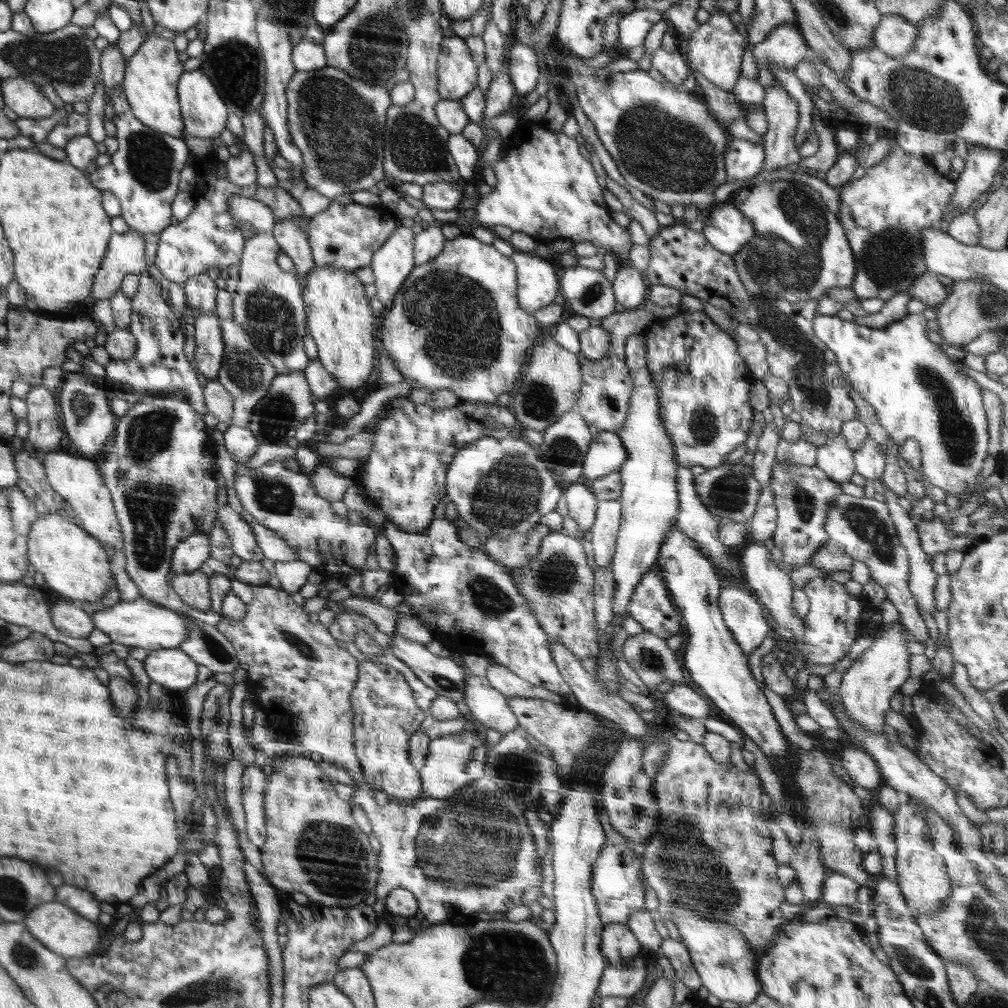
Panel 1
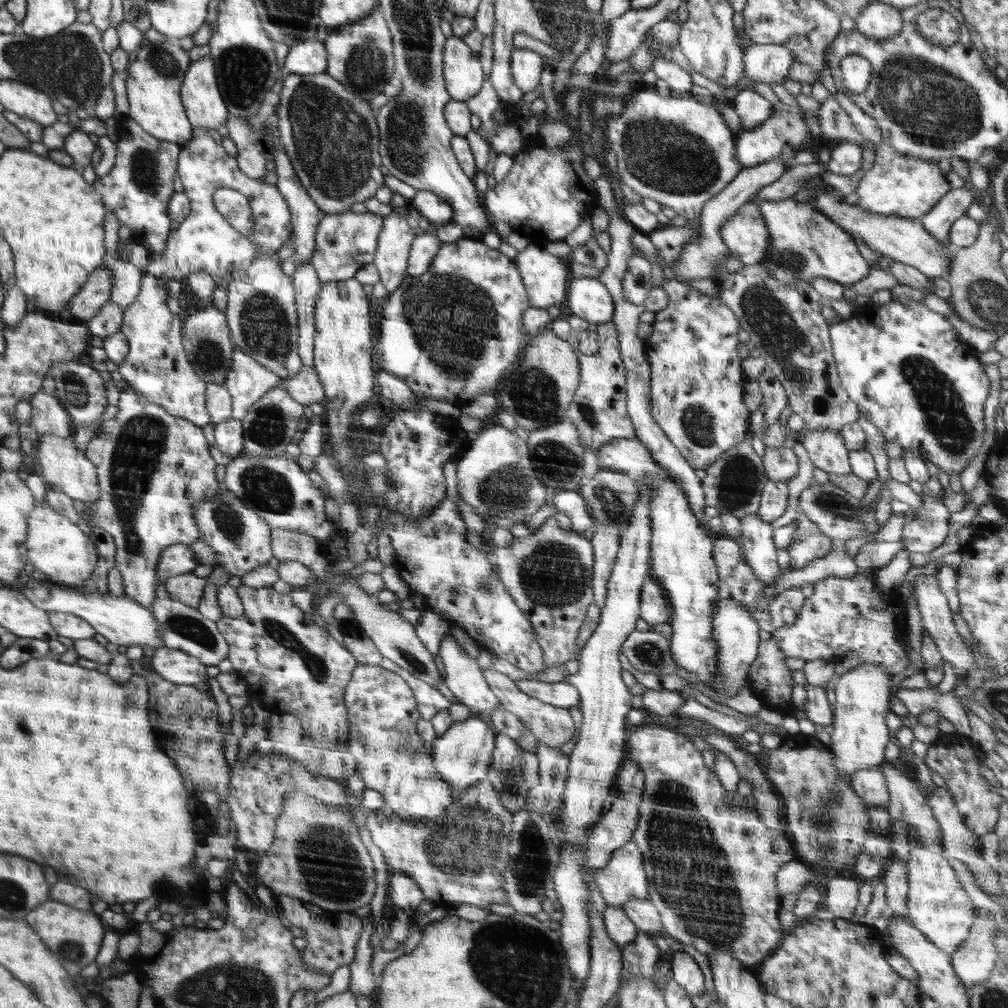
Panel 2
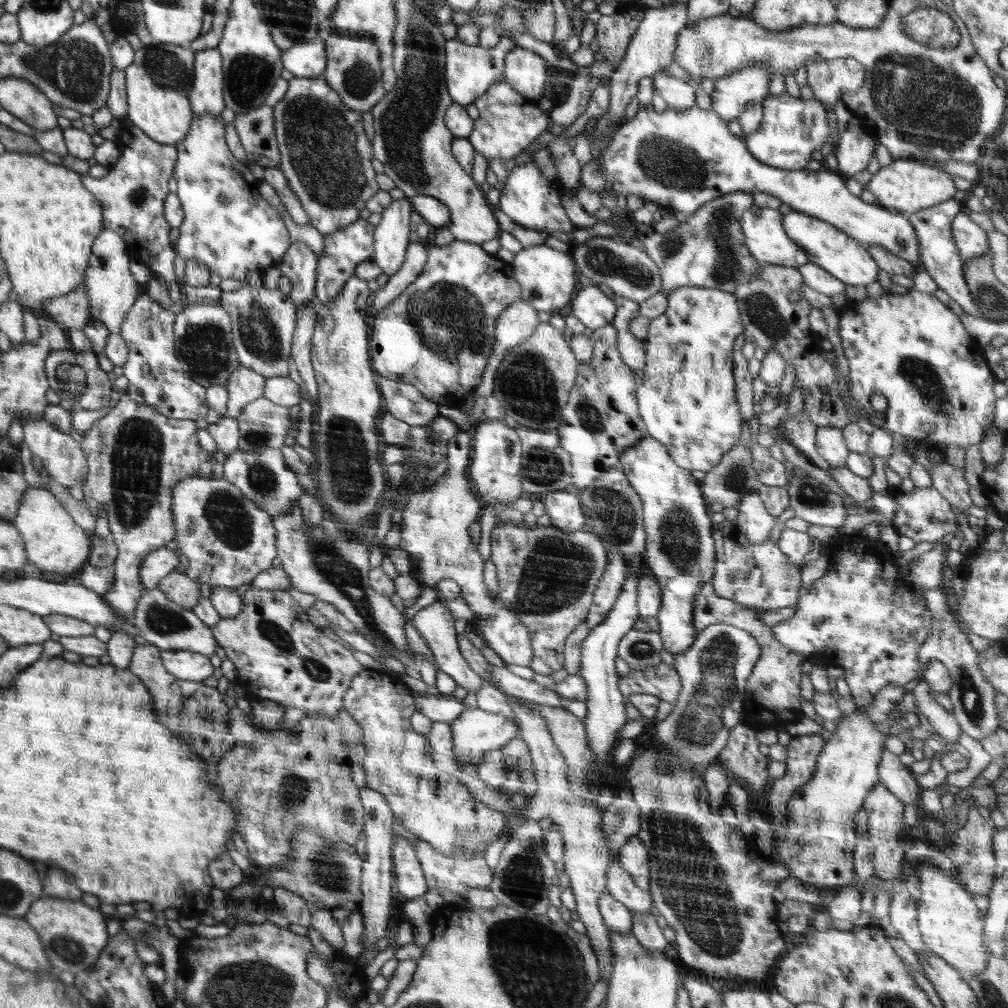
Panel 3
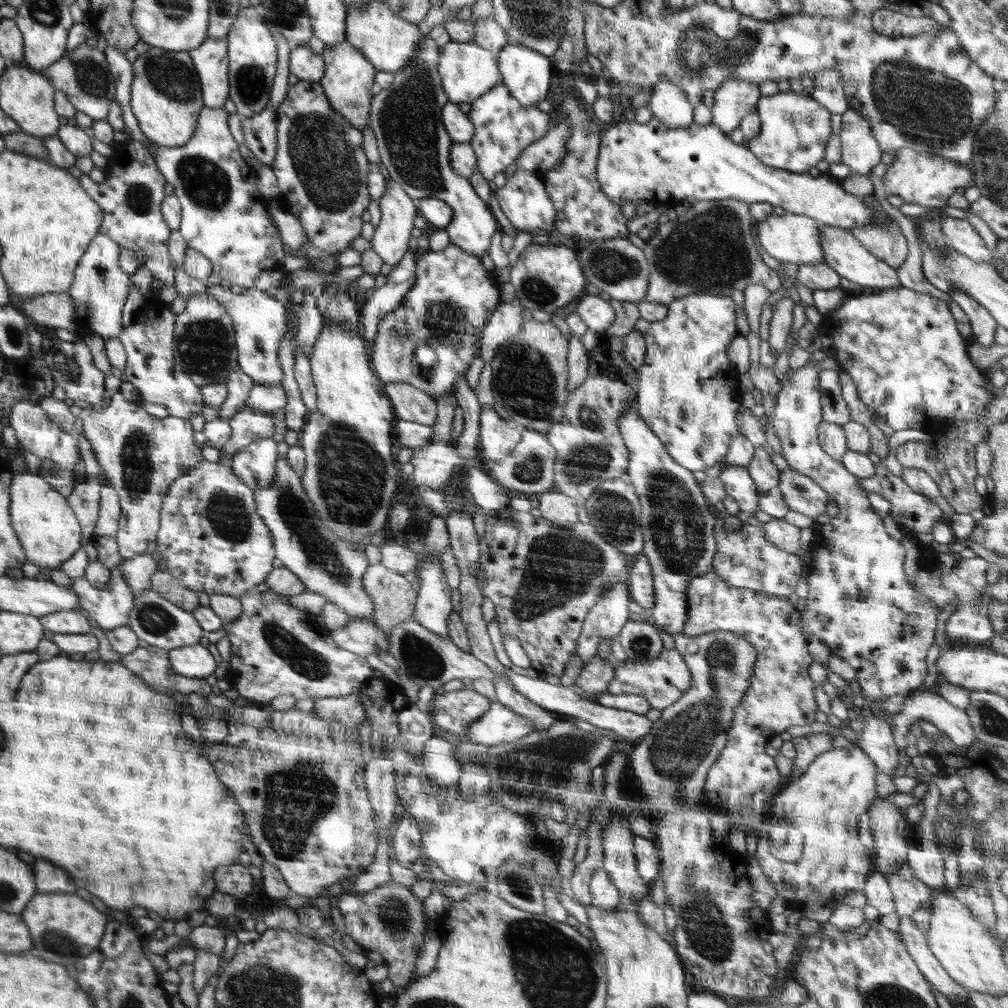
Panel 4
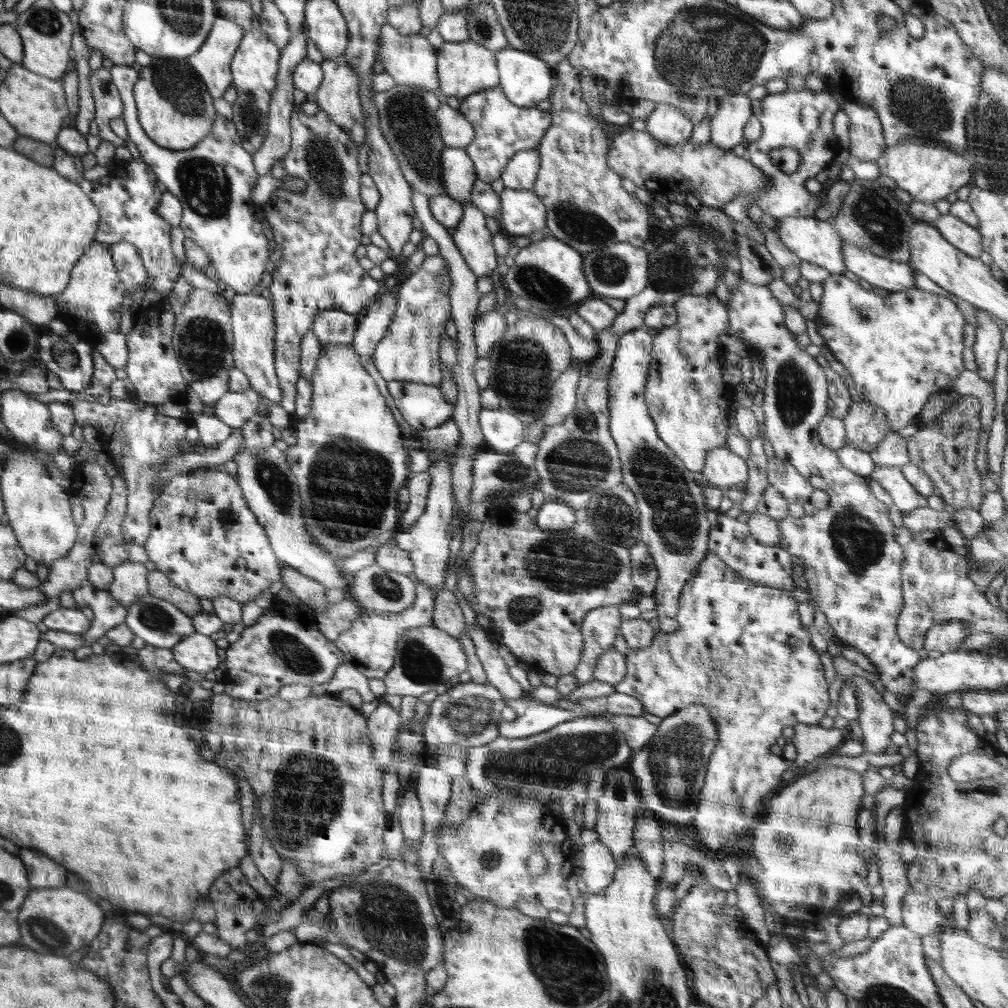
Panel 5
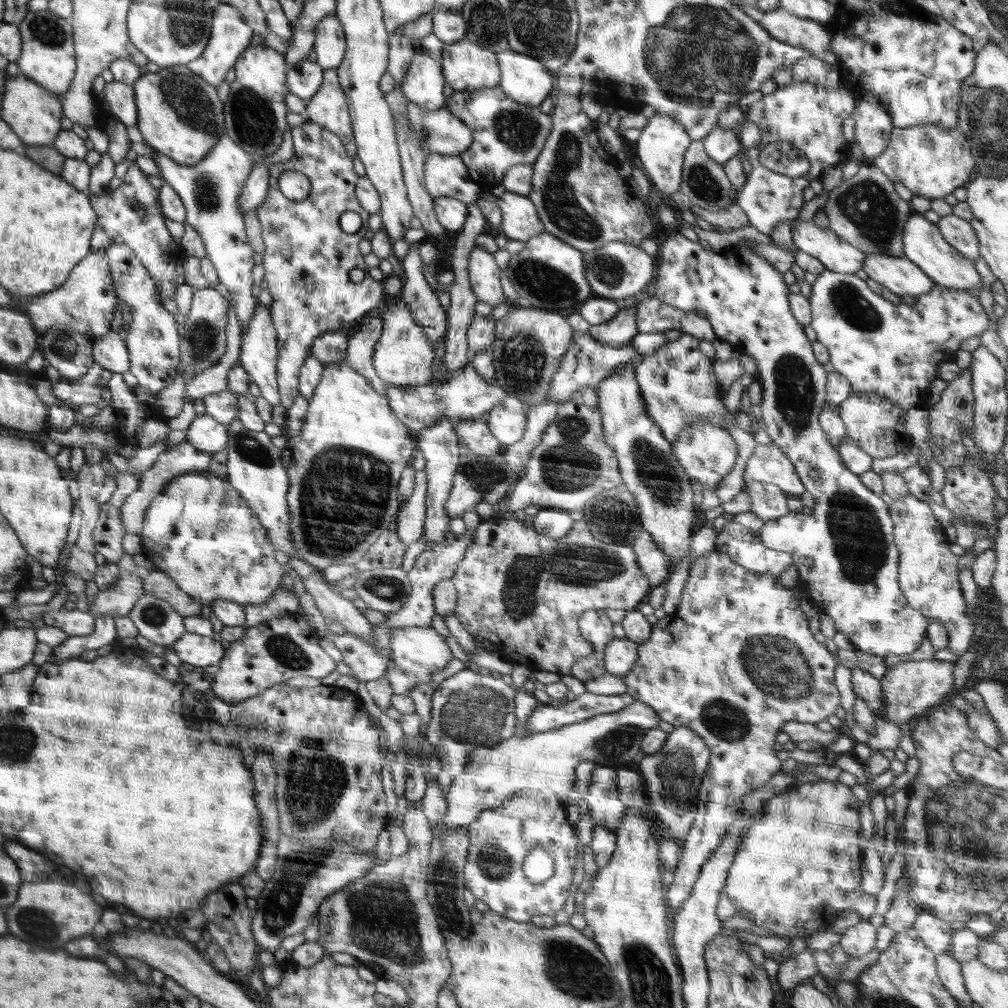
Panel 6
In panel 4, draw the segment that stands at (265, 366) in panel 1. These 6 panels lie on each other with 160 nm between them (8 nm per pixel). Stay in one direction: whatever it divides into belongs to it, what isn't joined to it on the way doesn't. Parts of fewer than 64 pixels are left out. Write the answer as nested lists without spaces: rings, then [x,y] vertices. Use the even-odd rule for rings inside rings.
[[[240,370],[232,372],[226,380],[228,397],[218,410],[219,418],[230,421],[238,414],[244,408],[244,402],[247,402],[255,384],[255,381],[246,373]]]

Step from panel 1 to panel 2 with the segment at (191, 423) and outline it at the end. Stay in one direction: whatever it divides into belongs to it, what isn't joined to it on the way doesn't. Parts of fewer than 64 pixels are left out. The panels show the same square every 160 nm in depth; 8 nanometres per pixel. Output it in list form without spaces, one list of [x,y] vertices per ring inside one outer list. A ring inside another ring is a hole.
[[[133,389],[120,394],[118,409],[114,418],[102,423],[103,429],[89,441],[85,451],[98,472],[100,491],[100,499],[90,504],[93,508],[88,520],[92,527],[101,528],[114,539],[117,548],[115,567],[123,578],[124,596],[150,607],[156,599],[157,589],[162,585],[157,576],[157,564],[164,549],[177,544],[190,545],[201,538],[193,508],[199,502],[216,497],[216,462],[210,458],[202,427],[172,416]]]

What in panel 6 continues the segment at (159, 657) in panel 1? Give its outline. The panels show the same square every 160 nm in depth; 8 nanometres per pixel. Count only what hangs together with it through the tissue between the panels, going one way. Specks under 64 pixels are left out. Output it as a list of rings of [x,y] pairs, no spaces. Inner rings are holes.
[[[193,633],[182,635],[172,645],[172,648],[181,662],[190,668],[217,665],[225,655],[220,642],[216,642],[216,640],[208,638],[208,636]]]

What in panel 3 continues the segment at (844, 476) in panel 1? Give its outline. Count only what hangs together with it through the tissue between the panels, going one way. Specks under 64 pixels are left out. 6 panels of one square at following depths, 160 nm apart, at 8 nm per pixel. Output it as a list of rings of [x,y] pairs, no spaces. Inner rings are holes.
[[[818,427],[815,435],[818,454],[828,461],[832,467],[846,466],[849,455],[842,429],[835,427]]]

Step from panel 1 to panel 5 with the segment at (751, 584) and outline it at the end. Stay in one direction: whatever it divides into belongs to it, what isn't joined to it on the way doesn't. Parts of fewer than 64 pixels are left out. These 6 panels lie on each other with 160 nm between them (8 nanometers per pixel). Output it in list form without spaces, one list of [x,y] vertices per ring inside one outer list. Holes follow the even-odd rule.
[[[727,444],[708,452],[701,472],[707,486],[722,490],[746,484],[749,474],[747,462],[732,453]]]

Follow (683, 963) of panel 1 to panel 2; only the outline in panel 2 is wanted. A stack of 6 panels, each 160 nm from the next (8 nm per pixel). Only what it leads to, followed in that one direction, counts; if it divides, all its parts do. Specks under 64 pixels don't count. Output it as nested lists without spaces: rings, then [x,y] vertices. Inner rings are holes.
[[[678,951],[671,958],[672,980],[676,981],[689,995],[704,993],[704,974],[700,966],[685,951]]]

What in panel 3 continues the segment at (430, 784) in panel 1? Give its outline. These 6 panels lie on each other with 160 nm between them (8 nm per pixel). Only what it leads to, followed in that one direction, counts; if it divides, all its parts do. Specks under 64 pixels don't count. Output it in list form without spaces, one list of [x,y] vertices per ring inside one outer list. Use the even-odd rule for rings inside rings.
[[[478,707],[466,708],[463,713],[454,719],[450,724],[453,736],[453,747],[455,752],[455,761],[460,771],[464,771],[465,764],[477,766],[482,760],[485,752],[489,750],[501,749],[509,740],[520,736],[520,730],[516,721],[508,720],[507,716],[496,714],[495,712],[486,712]]]

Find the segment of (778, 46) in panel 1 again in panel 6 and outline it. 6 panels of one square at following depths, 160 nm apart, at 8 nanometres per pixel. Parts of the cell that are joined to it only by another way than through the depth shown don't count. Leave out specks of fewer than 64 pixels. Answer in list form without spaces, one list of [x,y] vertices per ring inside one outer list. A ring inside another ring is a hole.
[[[717,125],[708,136],[703,138],[705,154],[714,162],[724,165],[730,158],[742,155],[743,150],[739,139],[740,126],[729,129]]]

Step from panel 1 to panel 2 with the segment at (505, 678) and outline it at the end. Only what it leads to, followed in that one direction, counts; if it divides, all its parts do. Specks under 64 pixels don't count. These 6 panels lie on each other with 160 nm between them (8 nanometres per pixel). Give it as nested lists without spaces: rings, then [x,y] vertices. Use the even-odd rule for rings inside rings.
[[[526,678],[515,682],[515,685],[528,696],[533,696],[546,704],[568,709],[570,706],[578,706],[579,690],[568,682],[539,681]]]

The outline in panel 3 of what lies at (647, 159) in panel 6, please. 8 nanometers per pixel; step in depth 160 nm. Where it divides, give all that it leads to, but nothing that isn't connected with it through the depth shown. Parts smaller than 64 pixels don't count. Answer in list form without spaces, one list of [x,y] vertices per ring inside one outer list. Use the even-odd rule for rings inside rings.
[[[658,72],[652,76],[654,94],[660,95],[668,107],[684,110],[695,105],[695,89],[691,82]]]

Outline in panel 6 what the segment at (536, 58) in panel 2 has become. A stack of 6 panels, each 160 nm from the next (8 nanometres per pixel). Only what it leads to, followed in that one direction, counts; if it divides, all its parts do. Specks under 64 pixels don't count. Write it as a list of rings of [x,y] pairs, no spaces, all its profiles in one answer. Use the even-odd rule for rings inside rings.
[[[505,50],[497,53],[501,72],[498,86],[508,98],[538,107],[556,89],[554,75],[533,56]]]

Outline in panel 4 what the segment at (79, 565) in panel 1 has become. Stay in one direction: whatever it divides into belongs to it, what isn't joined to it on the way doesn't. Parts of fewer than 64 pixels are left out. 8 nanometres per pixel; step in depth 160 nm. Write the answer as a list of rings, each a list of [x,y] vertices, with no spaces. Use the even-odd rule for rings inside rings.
[[[28,470],[11,479],[11,524],[27,552],[28,562],[39,568],[54,569],[67,562],[80,548],[79,519],[48,482]]]

